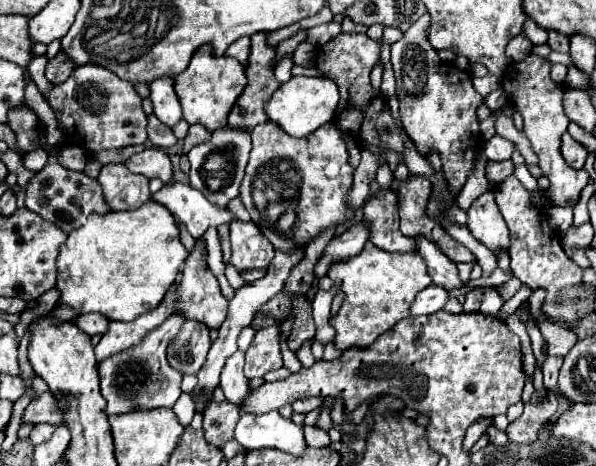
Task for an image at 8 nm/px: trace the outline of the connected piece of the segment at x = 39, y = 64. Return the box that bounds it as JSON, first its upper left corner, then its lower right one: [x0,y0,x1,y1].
[28,55,53,94]

